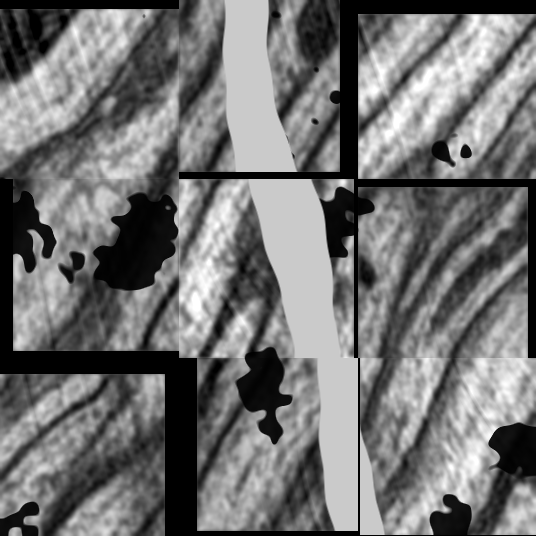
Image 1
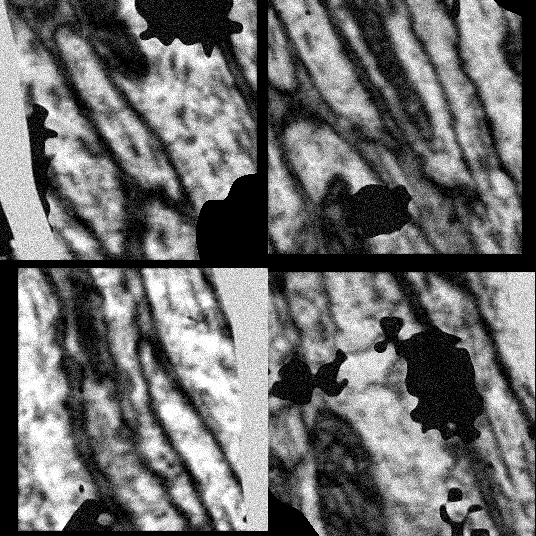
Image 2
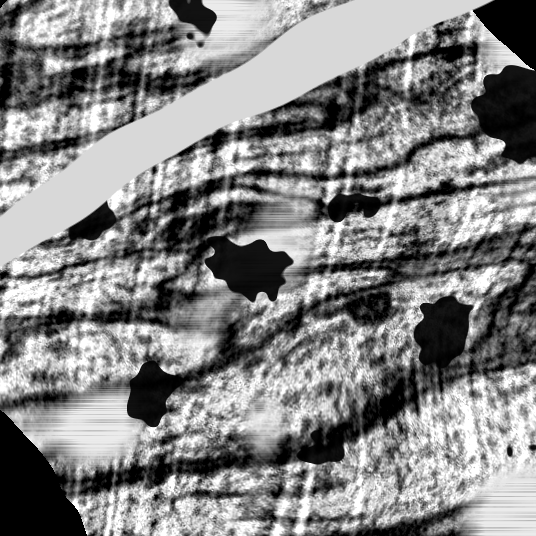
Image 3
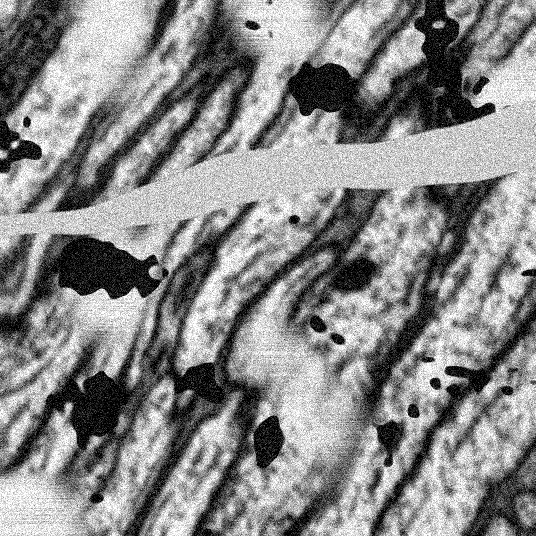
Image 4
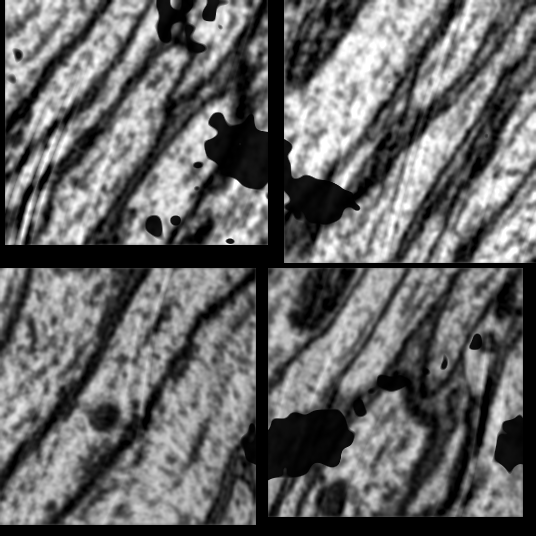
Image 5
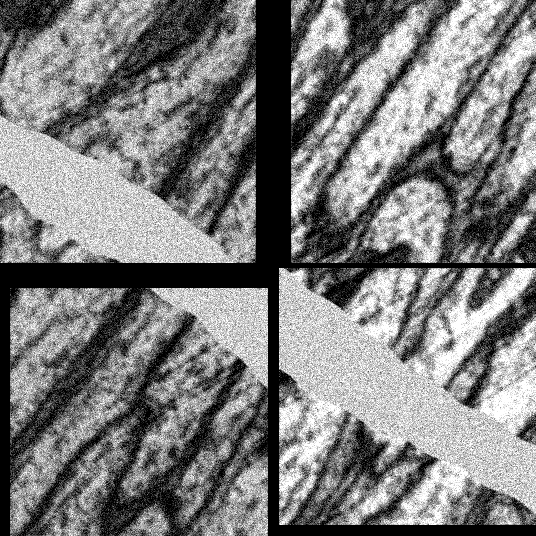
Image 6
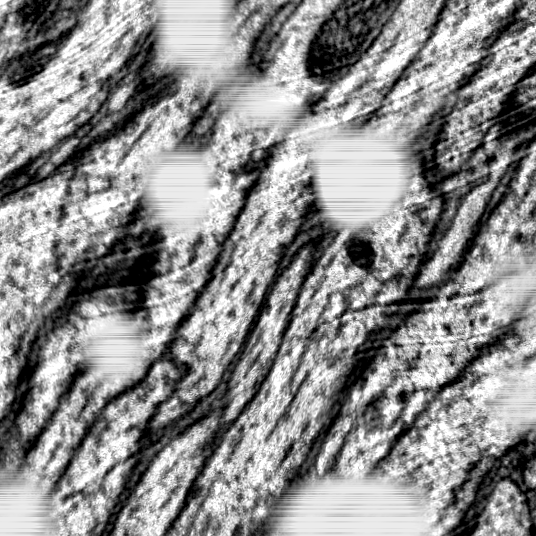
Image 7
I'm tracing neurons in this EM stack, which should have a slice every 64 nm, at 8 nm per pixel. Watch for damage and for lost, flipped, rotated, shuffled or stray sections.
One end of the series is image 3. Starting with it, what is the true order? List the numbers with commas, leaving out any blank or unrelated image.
3, 4, 5, 7, 1, 6, 2

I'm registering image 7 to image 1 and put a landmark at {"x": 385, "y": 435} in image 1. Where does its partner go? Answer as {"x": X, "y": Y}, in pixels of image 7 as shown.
{"x": 349, "y": 445}

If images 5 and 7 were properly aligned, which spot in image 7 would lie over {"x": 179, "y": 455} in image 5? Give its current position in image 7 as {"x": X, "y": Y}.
{"x": 431, "y": 465}

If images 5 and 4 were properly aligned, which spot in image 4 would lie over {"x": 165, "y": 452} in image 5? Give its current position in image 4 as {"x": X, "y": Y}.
{"x": 430, "y": 486}

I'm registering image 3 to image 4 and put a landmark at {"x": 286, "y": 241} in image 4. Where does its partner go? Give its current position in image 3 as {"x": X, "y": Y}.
{"x": 352, "y": 249}

